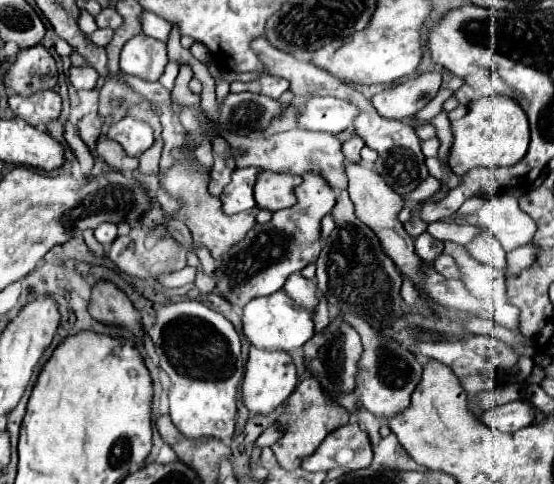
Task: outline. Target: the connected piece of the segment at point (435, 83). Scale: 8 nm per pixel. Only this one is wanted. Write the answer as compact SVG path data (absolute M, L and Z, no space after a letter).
M424 72L402 84L394 84L378 92L370 102L386 118L400 120L418 114L442 86L440 72Z

